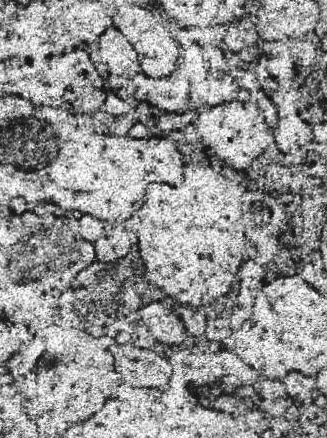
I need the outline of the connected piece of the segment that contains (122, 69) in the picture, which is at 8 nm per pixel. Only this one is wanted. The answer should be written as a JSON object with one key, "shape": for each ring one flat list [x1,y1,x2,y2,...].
{"shape":[[113,24,107,26,107,30,93,44,93,48,97,50,97,58,115,76,131,78,141,70,141,62,139,62,139,56,135,52,135,48]]}

